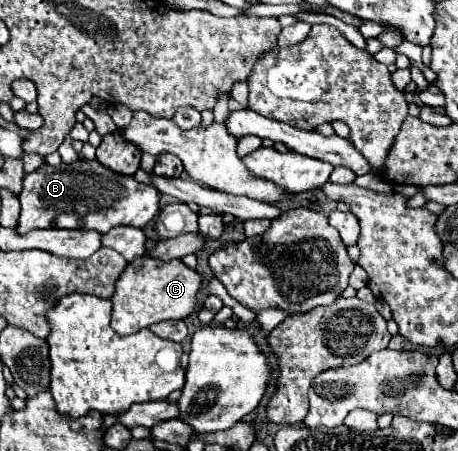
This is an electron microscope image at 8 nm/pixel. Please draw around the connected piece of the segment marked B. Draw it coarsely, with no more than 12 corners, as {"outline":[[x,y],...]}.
{"outline":[[102,163],[24,177],[18,233],[144,229],[156,187]]}

